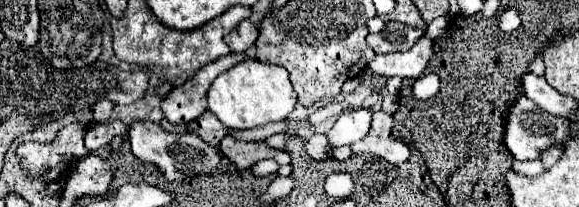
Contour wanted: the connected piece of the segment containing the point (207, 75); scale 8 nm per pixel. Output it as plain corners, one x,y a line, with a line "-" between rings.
229,53
221,59
215,59
213,63
205,65
193,79
189,79
181,87
173,87
161,101
163,115
167,117
169,123
179,125
179,123
191,123
197,119
197,115
205,113
207,109
207,89
211,81
223,73
225,69
247,61
249,57
245,53

